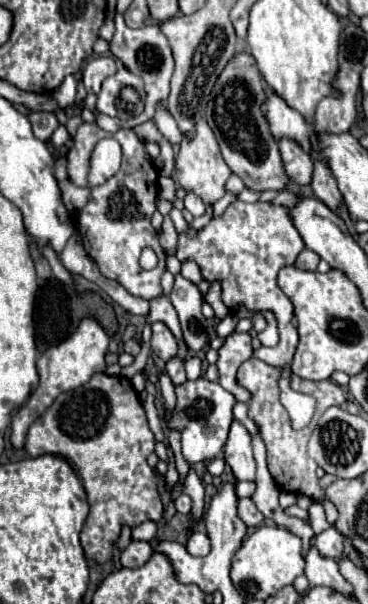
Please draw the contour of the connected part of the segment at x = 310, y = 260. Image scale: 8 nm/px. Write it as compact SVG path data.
M305 249L297 261L295 261L295 267L297 269L303 269L303 271L315 271L317 269L317 263L319 263L319 255L311 249Z

